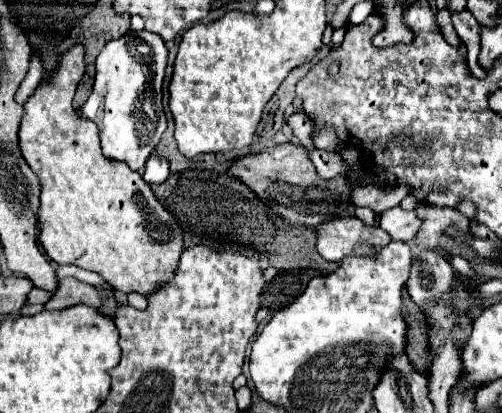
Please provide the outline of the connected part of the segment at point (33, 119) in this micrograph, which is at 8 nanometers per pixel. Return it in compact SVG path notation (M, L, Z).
M74 46L62 56L60 66L54 70L56 74L52 74L50 80L40 82L34 96L30 96L30 100L24 104L18 142L22 158L42 180L42 210L38 214L40 242L46 254L58 264L96 272L106 284L110 284L112 290L150 296L160 286L168 284L172 274L176 274L180 254L184 252L184 232L180 222L176 222L176 218L156 200L152 188L138 172L132 172L124 162L110 162L102 156L98 126L82 120L72 108L72 98L84 68L84 48Z

